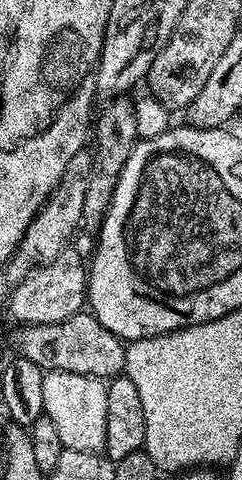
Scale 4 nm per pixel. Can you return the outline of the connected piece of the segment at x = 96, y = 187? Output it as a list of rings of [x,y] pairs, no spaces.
[[[130,97],[110,99],[103,111],[97,114],[97,121],[93,126],[93,157],[91,159],[91,175],[89,184],[85,187],[85,208],[83,209],[82,225],[88,226],[91,232],[98,231],[103,217],[107,214],[109,204],[113,200],[113,188],[117,188],[117,180],[121,176],[121,168],[125,168],[125,160],[133,152],[136,142],[140,141],[137,132],[137,116],[135,102]]]

